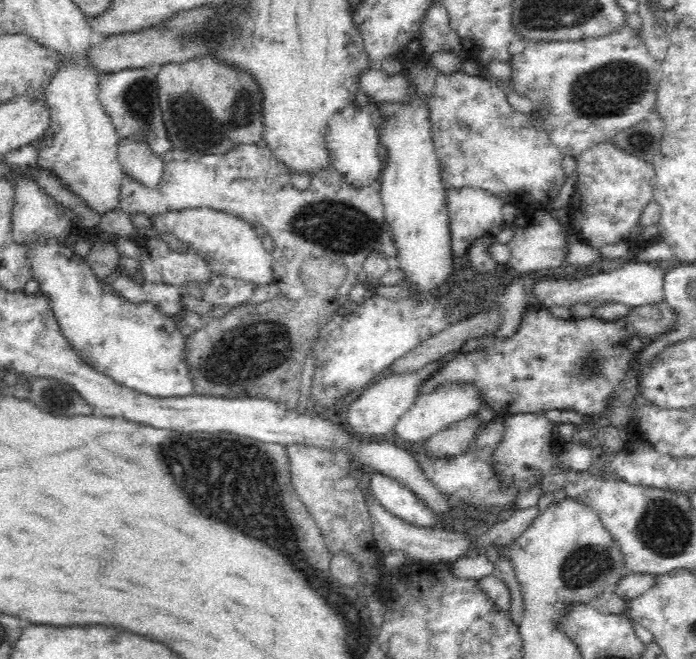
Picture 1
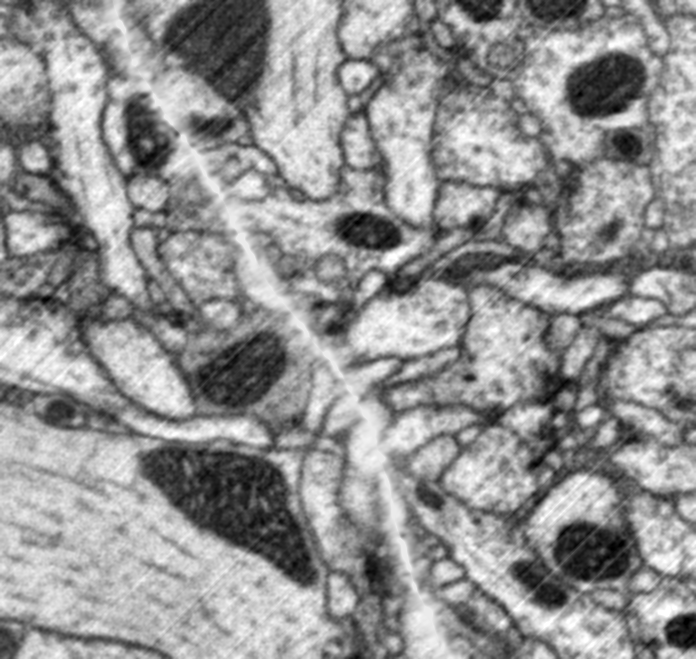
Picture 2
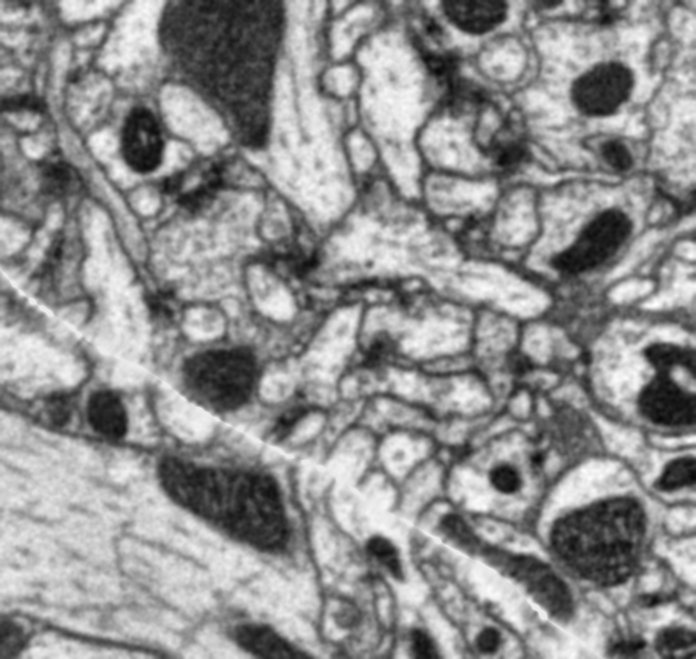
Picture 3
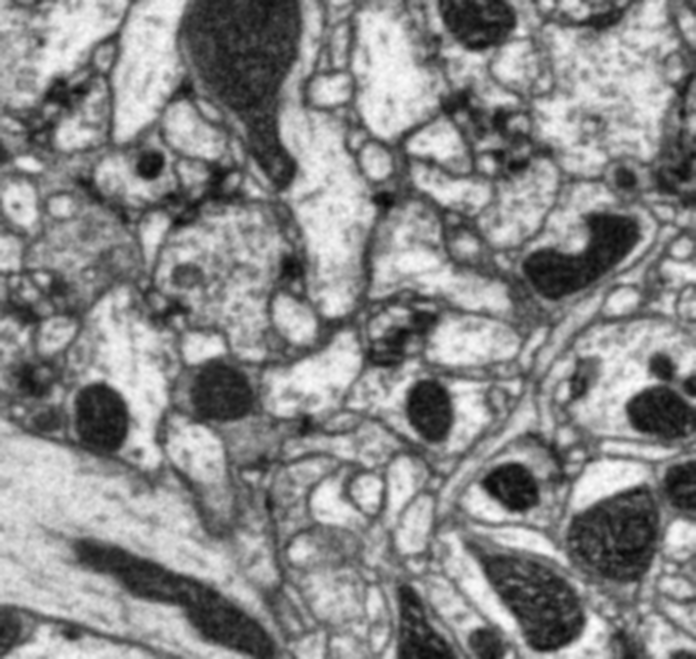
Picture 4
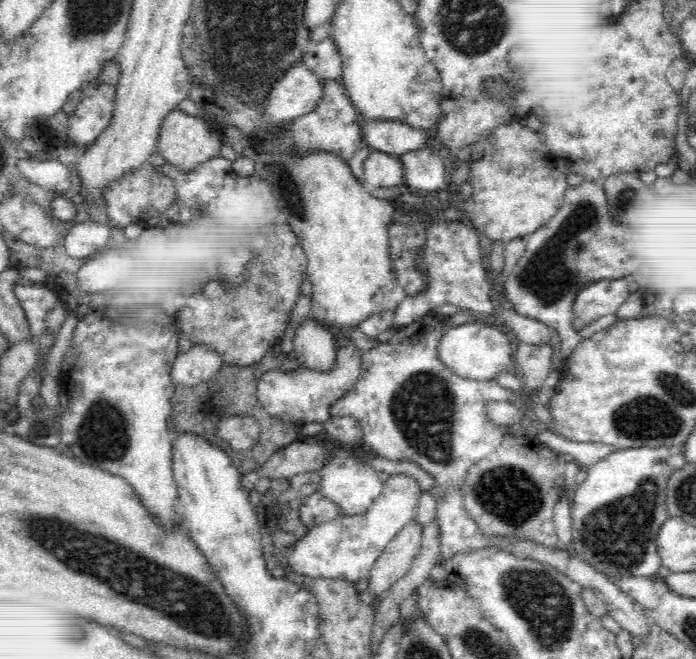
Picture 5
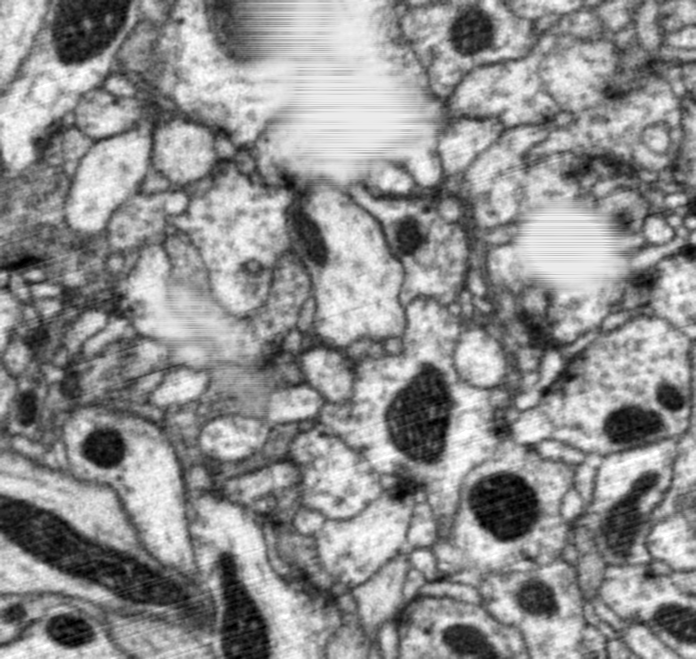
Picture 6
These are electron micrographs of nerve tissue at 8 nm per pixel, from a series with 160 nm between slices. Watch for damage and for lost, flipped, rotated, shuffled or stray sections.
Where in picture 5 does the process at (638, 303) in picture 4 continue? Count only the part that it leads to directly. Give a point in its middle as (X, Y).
(606, 297)

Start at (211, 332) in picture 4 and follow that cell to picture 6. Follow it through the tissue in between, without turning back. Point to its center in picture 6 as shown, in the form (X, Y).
(181, 385)

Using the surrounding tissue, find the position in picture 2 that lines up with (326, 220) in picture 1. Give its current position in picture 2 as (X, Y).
(323, 214)

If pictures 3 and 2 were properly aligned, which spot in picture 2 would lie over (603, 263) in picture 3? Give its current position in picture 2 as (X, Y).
(607, 261)

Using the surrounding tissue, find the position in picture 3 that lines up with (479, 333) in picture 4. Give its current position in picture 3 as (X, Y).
(472, 329)

